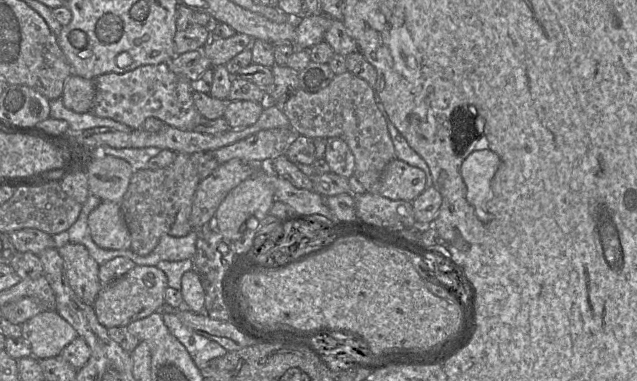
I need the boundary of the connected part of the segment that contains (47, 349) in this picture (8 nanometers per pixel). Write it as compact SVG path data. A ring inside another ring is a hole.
M55 310L43 311L21 325L22 338L31 349L32 356L38 360L61 355L63 349L77 336L75 329Z

